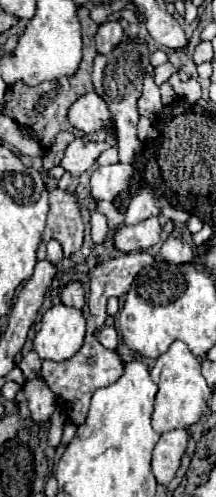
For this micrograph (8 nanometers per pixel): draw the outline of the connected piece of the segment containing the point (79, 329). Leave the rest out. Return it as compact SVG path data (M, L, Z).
M54 304L42 316L42 328L34 338L34 350L42 360L66 360L72 358L84 342L86 318L82 310Z

